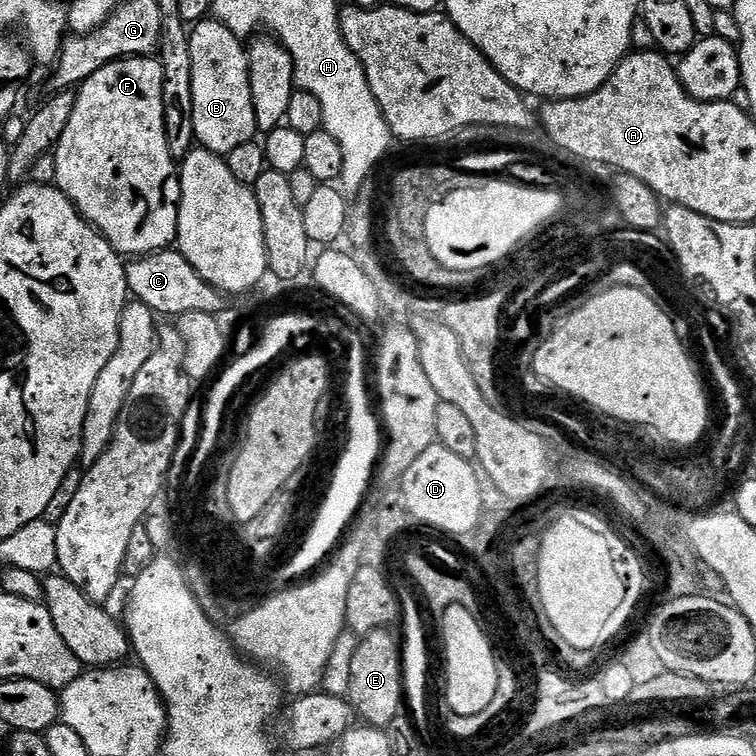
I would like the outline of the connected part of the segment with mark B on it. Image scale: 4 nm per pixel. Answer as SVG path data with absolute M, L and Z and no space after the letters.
M205 18L195 25L188 42L195 143L205 153L227 157L230 150L242 146L242 142L257 139L258 136L247 74L248 53L241 37L235 36L215 18Z

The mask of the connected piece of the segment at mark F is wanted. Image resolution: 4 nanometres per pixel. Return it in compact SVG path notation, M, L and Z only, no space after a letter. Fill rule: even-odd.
M129 56L126 60L115 60L112 64L102 66L86 82L79 85L75 93L74 110L70 114L70 122L66 122L66 130L62 138L54 145L56 162L56 184L63 192L74 194L74 203L80 209L85 220L96 229L100 235L111 242L117 252L128 258L146 256L151 252L161 252L176 240L176 231L180 225L180 186L181 177L176 177L177 161L173 160L166 144L166 126L163 118L163 67L159 59L152 56ZM104 196L116 196L117 204L111 204Z

